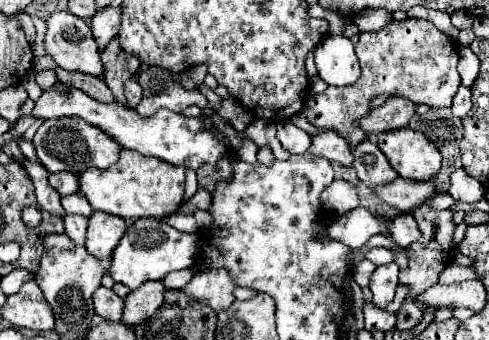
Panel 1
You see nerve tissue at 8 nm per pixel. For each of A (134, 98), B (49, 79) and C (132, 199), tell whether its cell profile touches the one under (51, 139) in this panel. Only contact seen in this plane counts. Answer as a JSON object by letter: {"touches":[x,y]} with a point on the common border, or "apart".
{"A":"apart","B":"apart","C":{"touches":[103,168]}}

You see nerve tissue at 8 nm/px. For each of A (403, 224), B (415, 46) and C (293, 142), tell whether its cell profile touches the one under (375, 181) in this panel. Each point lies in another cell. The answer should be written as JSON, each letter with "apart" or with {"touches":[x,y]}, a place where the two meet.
{"A":"apart","B":{"touches":[361,141]},"C":"apart"}

